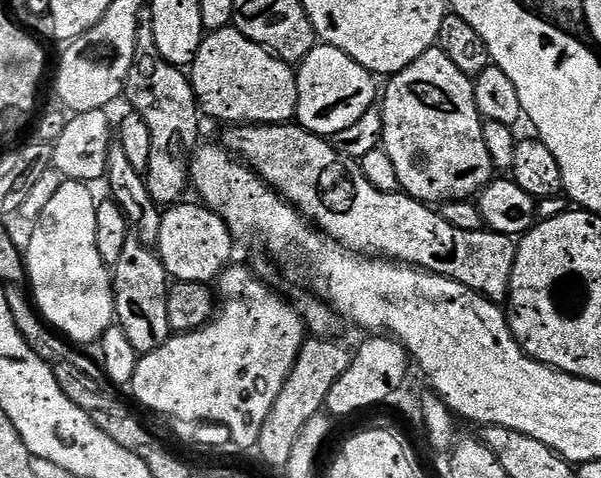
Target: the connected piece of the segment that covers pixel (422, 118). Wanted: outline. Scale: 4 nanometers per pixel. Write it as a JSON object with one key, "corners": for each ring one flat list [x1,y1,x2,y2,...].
{"corners":[[434,47,427,50,419,59,415,59,415,63,411,63,403,71,392,74,388,81,389,86,386,89,384,86,383,96,379,101,382,119,381,145,387,151,387,155,391,155,391,163,395,167,395,175,399,175,400,192,406,193,409,197,414,197,417,201,424,201,430,207,440,207,447,201,467,201,476,198,481,190,490,181,494,180,495,168,491,157,487,153,487,147,484,146,483,118,475,103,475,91,473,90,471,78,463,75,463,71,459,71,459,67,455,67,455,63,451,63,451,59,447,59,444,51]]}

